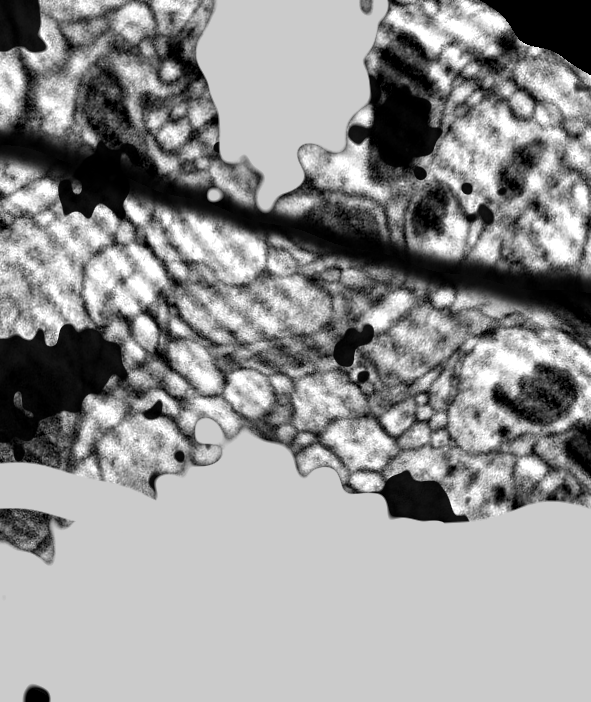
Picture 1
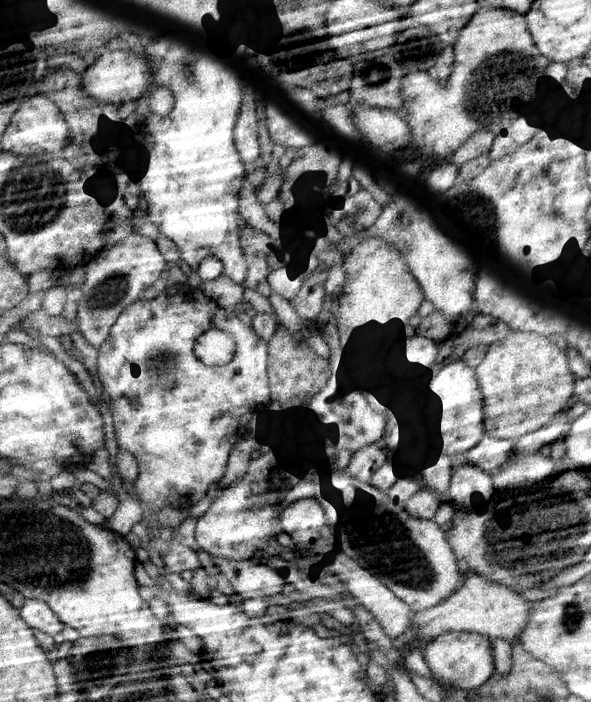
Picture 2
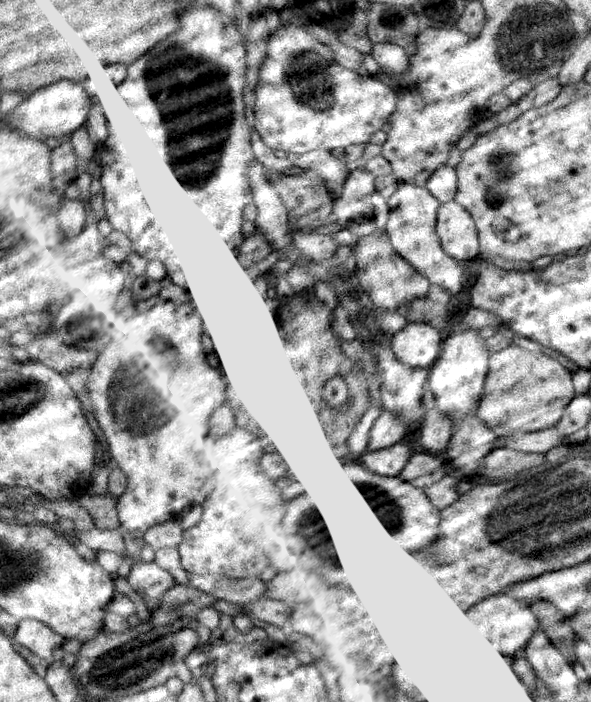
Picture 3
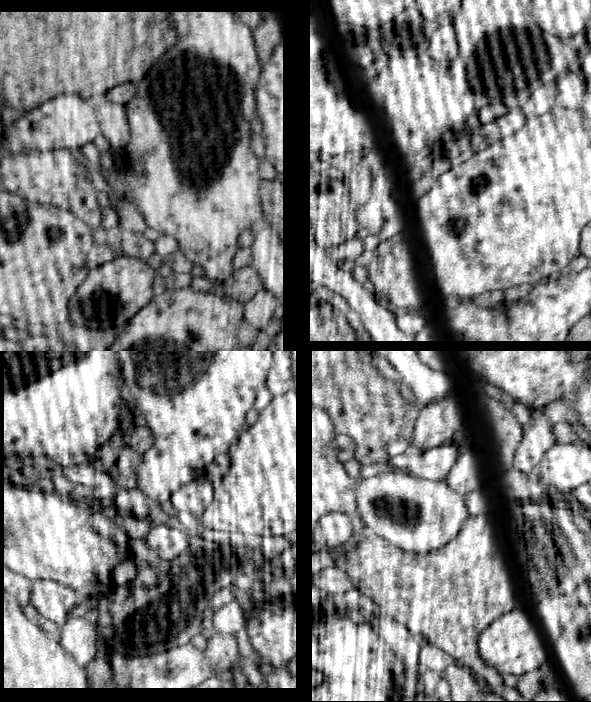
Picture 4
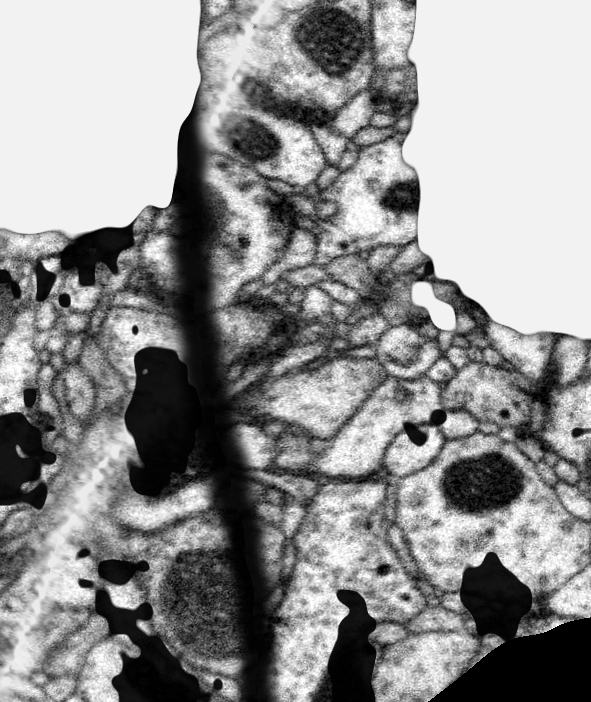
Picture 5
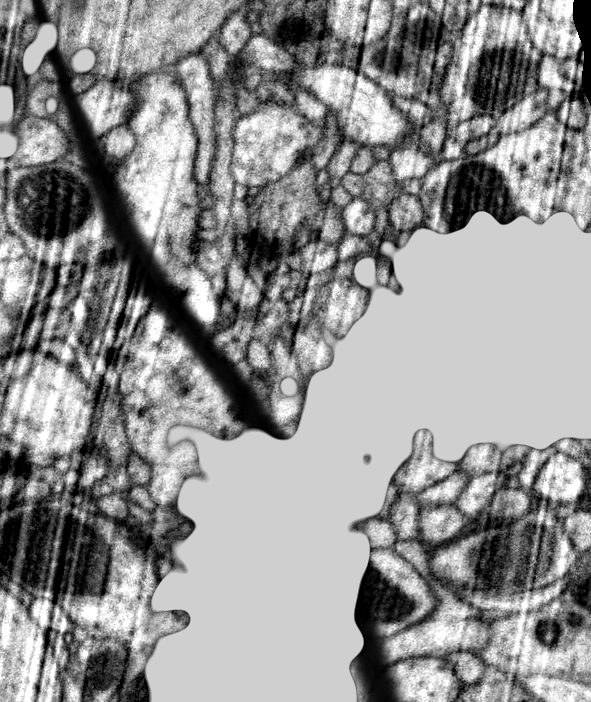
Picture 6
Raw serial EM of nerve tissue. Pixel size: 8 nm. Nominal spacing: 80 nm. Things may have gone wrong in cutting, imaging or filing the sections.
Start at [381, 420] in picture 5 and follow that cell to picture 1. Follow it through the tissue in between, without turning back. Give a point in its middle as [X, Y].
[359, 446]

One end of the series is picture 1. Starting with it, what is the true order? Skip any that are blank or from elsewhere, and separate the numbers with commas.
1, 4, 3, 5, 2, 6

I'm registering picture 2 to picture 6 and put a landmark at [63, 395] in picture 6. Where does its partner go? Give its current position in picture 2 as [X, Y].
[48, 397]

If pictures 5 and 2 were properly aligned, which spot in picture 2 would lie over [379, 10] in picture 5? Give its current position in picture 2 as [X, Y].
[16, 144]

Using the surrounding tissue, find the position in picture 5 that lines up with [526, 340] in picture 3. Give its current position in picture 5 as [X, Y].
[294, 547]

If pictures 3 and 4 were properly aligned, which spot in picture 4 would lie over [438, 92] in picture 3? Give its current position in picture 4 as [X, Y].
[402, 121]

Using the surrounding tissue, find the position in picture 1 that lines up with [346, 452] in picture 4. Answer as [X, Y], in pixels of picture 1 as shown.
[198, 273]

